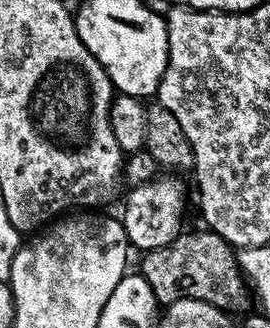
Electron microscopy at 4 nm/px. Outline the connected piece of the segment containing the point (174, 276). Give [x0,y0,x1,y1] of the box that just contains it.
[141,228,252,312]

